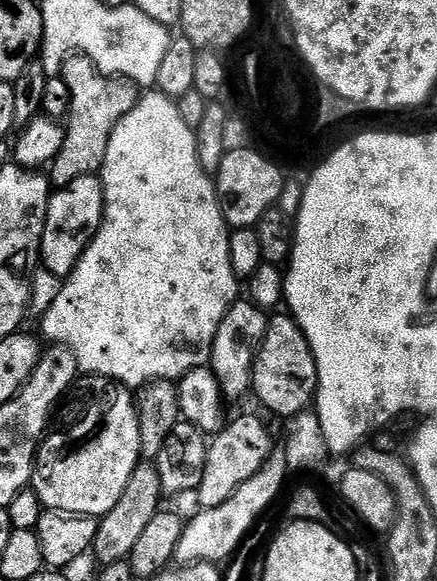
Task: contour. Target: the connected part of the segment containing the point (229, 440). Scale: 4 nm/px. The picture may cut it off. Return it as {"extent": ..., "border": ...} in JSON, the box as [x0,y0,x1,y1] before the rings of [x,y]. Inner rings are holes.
{"extent":[197,414,271,508],"border":[[[247,414],[244,418],[235,418],[226,423],[210,439],[207,447],[207,459],[203,464],[203,475],[199,480],[197,496],[200,507],[214,508],[229,499],[236,489],[252,475],[262,469],[263,449],[271,442],[267,435],[267,426],[259,418]]]}

